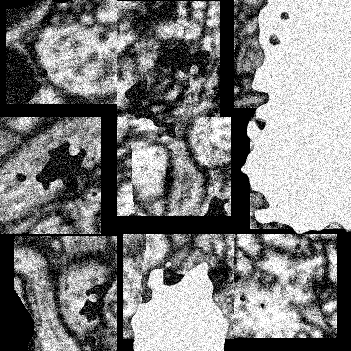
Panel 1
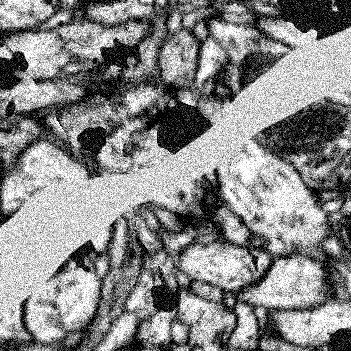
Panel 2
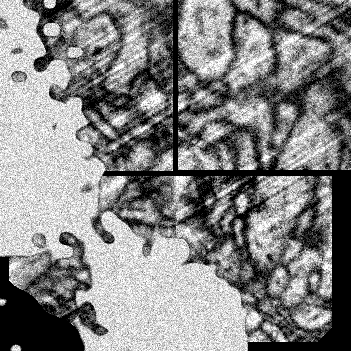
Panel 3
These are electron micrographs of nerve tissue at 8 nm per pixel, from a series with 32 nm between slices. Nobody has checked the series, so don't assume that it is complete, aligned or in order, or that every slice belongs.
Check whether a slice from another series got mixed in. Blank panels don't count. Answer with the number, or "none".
none

